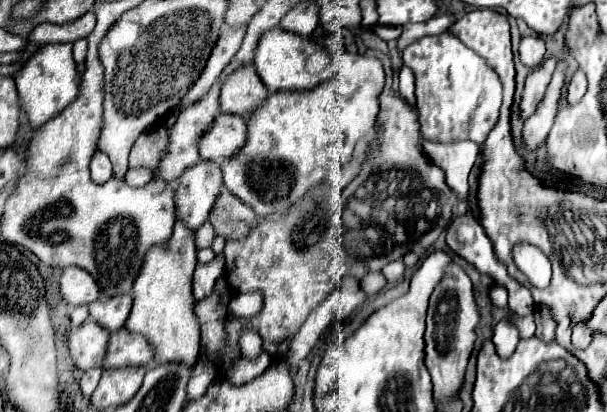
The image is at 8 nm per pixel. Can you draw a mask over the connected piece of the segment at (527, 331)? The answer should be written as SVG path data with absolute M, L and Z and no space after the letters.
M510 312L509 319L511 319L511 321L517 325L521 339L530 339L534 336L536 325L533 315L521 317L515 313Z

